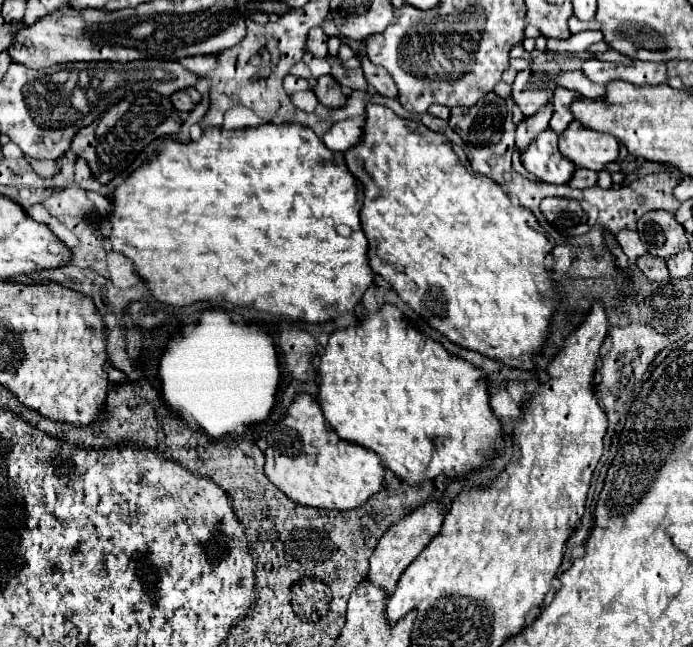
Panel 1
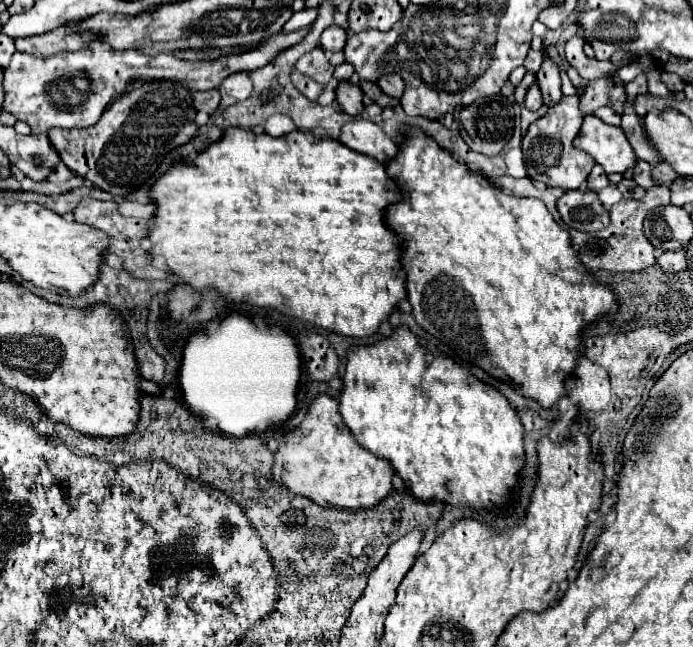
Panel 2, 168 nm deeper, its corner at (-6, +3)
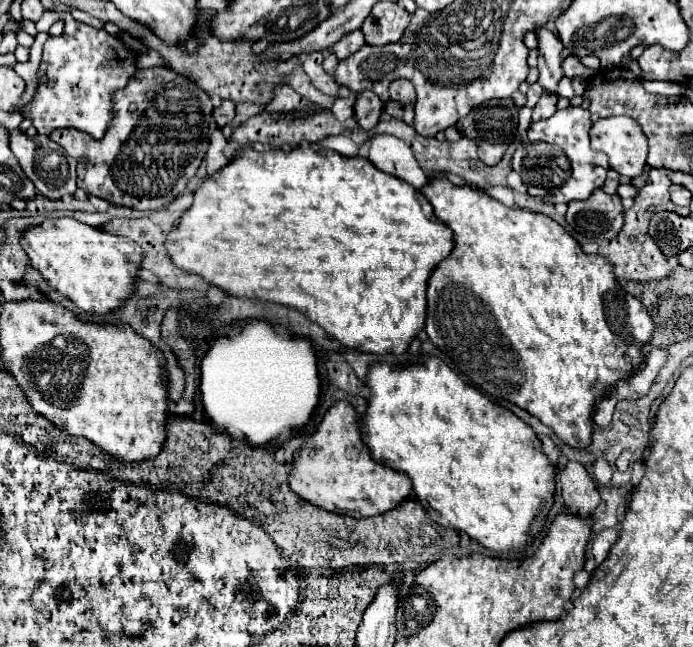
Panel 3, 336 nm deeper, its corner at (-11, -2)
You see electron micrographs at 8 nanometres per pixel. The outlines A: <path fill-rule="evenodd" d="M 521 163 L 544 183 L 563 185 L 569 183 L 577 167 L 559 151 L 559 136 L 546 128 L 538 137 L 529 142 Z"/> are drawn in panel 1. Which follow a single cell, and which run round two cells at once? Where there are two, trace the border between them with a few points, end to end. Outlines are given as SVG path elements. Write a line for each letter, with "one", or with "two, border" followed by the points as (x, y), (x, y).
A: one

